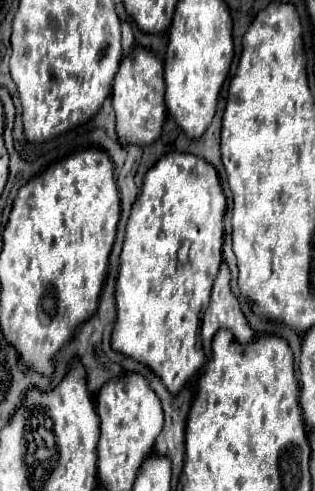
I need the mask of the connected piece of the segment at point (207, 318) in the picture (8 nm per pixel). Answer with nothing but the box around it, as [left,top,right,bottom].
[202,262,254,354]

